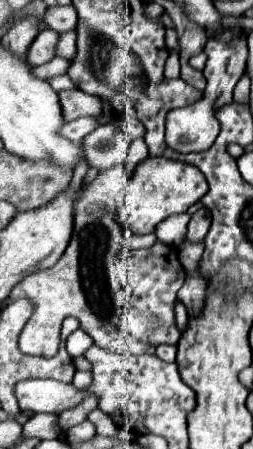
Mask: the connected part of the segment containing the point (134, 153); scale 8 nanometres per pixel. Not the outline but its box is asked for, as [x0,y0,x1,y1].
[126,138,148,176]

